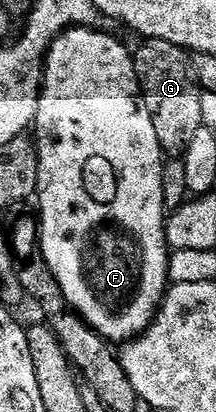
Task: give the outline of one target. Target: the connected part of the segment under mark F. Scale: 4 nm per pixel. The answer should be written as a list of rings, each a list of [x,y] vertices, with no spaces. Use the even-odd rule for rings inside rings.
[[[92,26],[83,28],[69,28],[67,32],[56,37],[50,47],[48,55],[44,58],[44,74],[42,77],[42,91],[38,102],[38,114],[34,125],[34,139],[36,151],[40,154],[40,187],[38,189],[38,201],[40,200],[39,245],[38,252],[43,263],[48,264],[49,270],[57,279],[58,286],[62,288],[62,294],[73,312],[80,316],[94,331],[104,340],[109,342],[127,342],[135,340],[141,332],[152,325],[160,311],[160,304],[164,300],[164,293],[170,287],[168,279],[168,261],[170,249],[168,240],[164,236],[164,221],[166,209],[163,200],[162,172],[166,161],[166,153],[158,142],[158,134],[154,134],[154,122],[150,110],[146,106],[143,96],[140,94],[140,83],[136,77],[136,62],[133,53],[120,40],[115,40],[108,32],[95,32]],[[130,214],[140,214],[144,220],[126,218]],[[104,220],[110,220],[110,232],[104,232]],[[112,220],[116,220],[118,228],[112,232]]]

